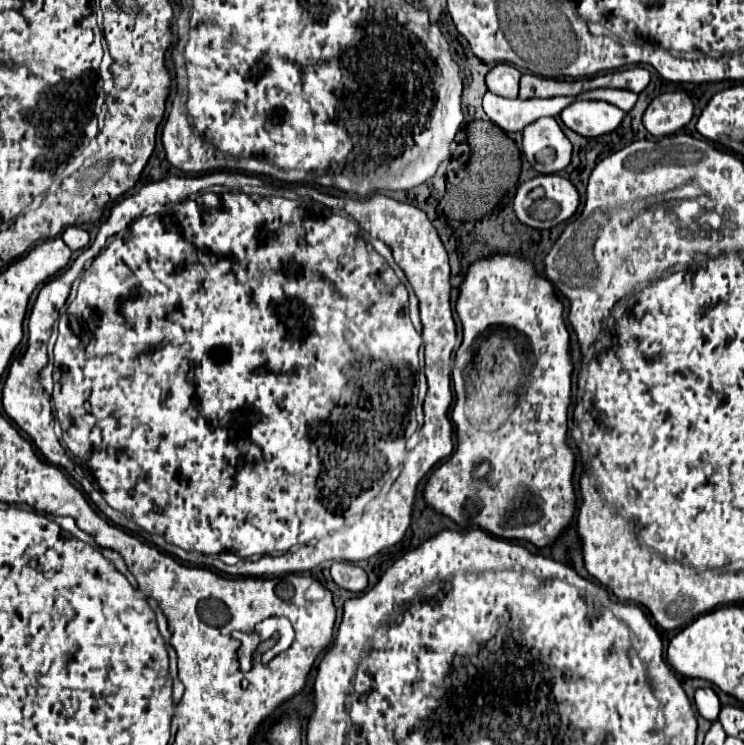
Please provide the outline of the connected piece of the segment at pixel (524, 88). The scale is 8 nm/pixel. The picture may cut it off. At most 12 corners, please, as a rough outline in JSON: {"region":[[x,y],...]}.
{"region":[[521,75],[519,97],[581,93],[583,79]]}

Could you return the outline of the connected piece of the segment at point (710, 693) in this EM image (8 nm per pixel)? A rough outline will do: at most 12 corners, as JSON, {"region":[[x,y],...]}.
{"region":[[711,687],[695,691],[701,717],[715,721],[721,703]]}

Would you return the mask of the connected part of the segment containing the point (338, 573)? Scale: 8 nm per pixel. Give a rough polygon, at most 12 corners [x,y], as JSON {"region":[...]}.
{"region":[[333,563],[339,587],[361,593],[367,573],[353,563]]}

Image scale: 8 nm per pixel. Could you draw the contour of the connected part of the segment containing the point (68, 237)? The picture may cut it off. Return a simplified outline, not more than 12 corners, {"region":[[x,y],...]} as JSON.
{"region":[[67,227],[63,239],[73,251],[89,245],[89,233]]}

